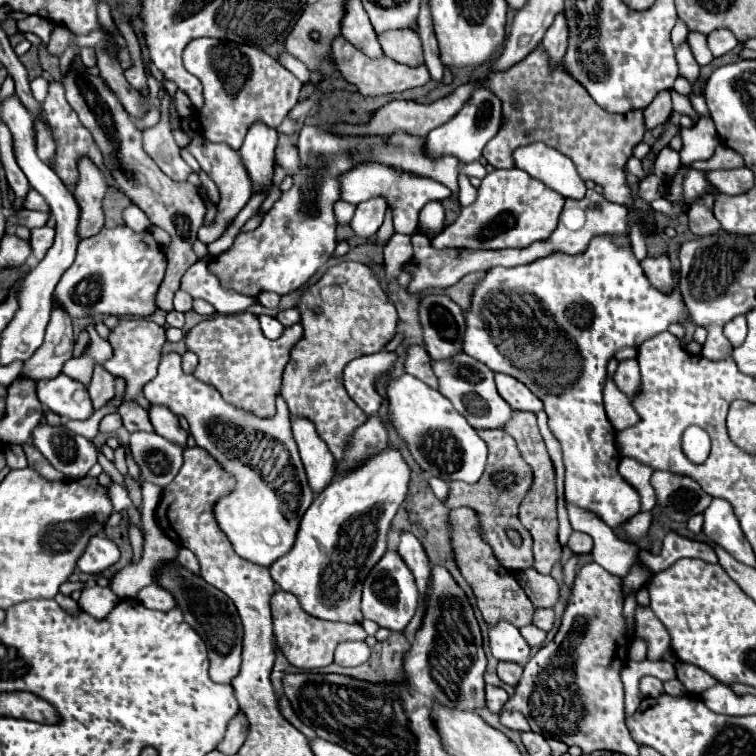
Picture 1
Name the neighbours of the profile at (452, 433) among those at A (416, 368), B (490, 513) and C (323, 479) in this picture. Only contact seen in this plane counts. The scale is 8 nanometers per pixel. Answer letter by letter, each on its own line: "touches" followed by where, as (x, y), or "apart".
A: touches (421, 380)
B: touches (484, 467)
C: apart

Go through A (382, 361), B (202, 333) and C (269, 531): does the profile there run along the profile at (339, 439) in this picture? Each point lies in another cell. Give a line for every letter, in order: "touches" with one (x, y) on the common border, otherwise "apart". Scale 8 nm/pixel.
A: touches (344, 383)
B: touches (290, 353)
C: touches (287, 409)

